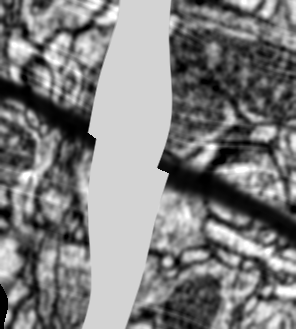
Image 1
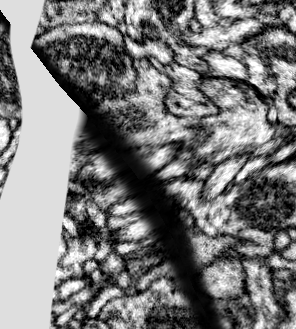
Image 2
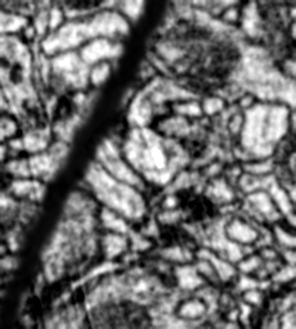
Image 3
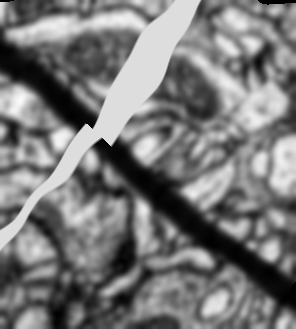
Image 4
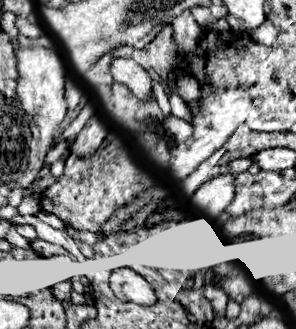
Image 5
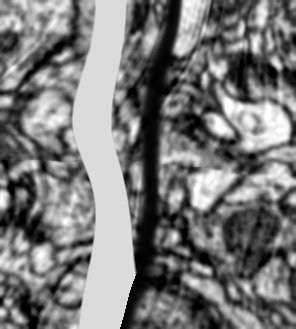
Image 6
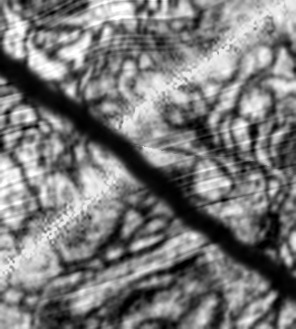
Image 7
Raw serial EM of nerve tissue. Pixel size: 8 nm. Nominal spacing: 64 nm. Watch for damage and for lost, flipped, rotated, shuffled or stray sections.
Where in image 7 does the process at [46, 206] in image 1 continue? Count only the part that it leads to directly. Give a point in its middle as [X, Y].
[39, 262]

